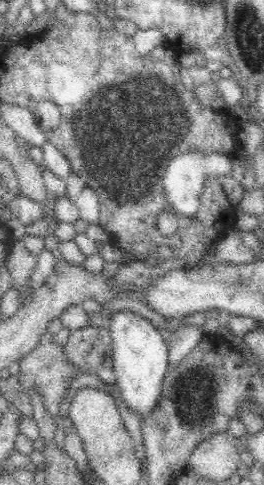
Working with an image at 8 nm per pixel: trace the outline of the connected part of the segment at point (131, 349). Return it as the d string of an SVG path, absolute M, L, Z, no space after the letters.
M131 311L115 313L111 319L106 319L105 326L111 334L113 369L121 398L139 417L144 416L160 400L162 381L169 365L165 340L149 319Z

